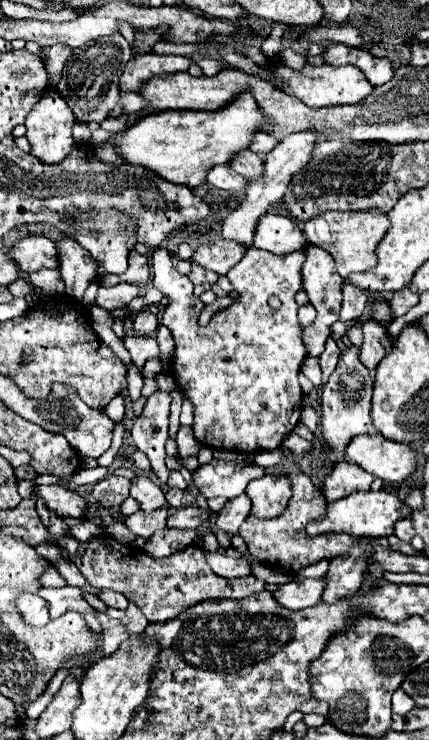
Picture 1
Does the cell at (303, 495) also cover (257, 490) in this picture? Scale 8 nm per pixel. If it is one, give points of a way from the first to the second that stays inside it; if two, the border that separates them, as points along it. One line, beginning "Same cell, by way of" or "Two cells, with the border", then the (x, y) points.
Two cells, with the border (270, 520), (284, 513), (291, 496), (293, 496), (293, 488), (290, 487), (288, 476), (285, 476), (284, 473)

